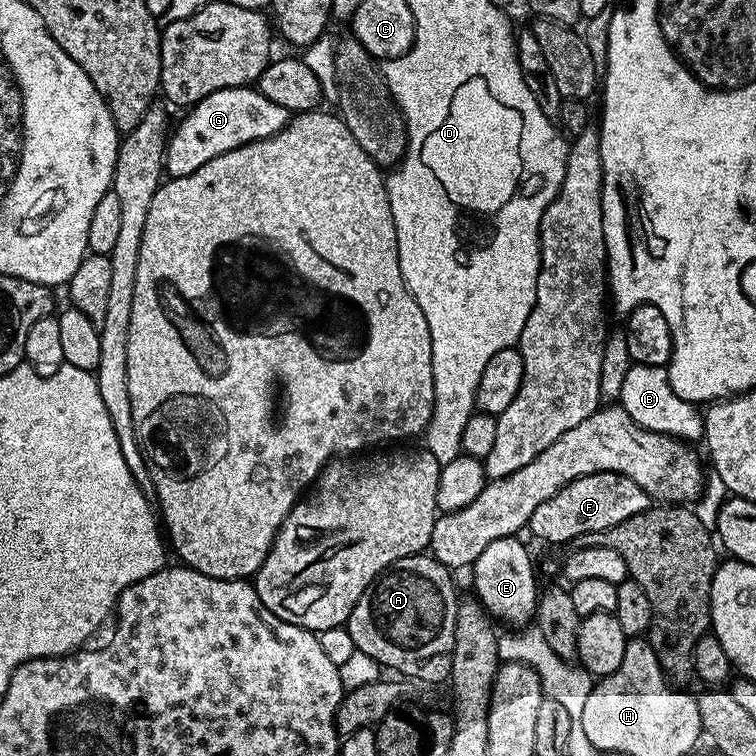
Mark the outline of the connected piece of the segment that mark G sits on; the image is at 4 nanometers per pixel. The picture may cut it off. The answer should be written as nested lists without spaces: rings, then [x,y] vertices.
[[[255,87],[218,90],[187,109],[184,121],[171,129],[164,150],[164,171],[169,177],[194,174],[198,166],[206,166],[210,158],[226,154],[243,144],[249,144],[270,134],[278,134],[288,125],[290,113],[262,95]]]

